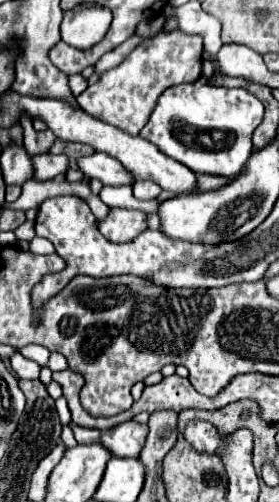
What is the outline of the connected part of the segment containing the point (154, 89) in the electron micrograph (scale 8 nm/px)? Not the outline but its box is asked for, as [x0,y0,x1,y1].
[77,31,201,135]

